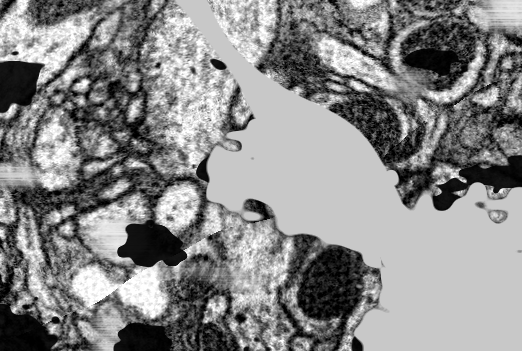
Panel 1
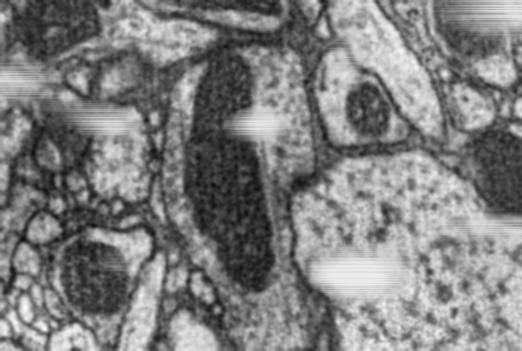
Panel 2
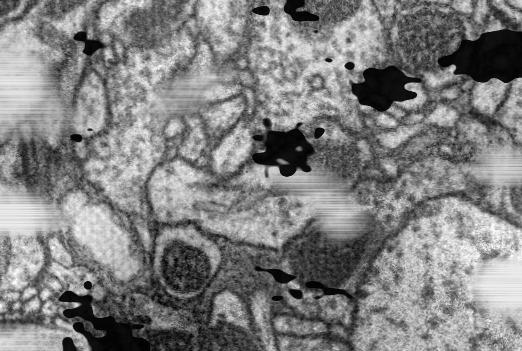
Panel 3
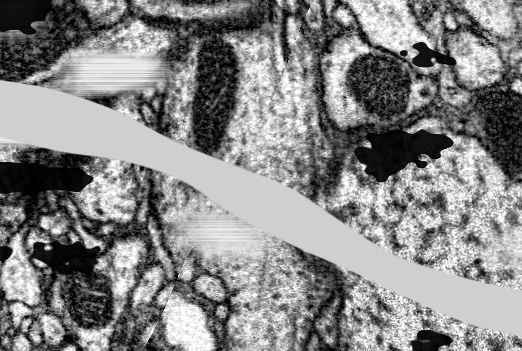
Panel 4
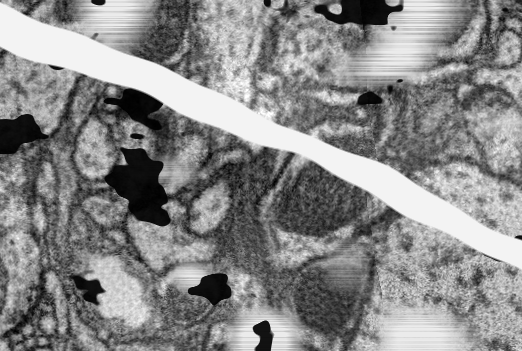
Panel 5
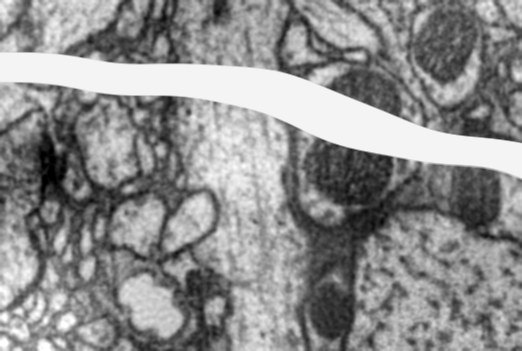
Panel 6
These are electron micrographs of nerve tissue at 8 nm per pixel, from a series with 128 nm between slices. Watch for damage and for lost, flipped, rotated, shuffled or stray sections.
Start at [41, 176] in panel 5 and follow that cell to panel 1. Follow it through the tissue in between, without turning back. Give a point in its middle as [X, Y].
[6, 209]

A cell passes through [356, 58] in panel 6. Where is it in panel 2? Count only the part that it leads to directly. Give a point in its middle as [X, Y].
[322, 30]

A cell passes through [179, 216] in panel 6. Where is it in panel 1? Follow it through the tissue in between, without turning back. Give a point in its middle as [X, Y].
[178, 208]

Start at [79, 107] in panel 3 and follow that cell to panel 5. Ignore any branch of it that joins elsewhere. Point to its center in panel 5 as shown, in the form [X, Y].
[96, 154]

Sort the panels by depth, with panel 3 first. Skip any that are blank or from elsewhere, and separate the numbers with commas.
3, 5, 1, 6, 4, 2

